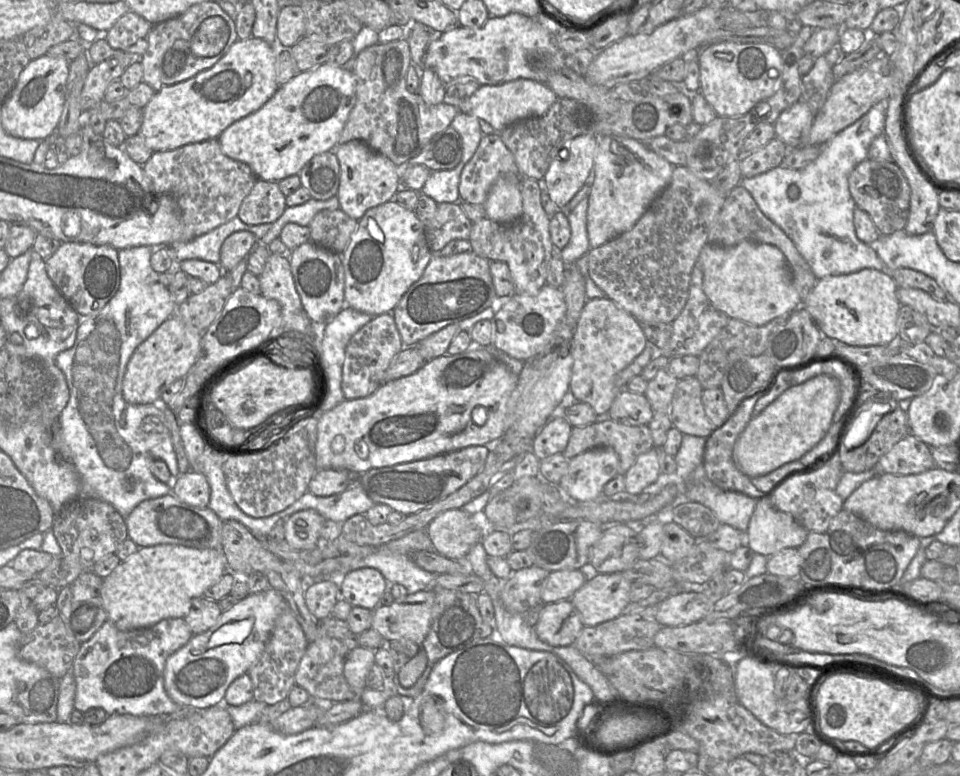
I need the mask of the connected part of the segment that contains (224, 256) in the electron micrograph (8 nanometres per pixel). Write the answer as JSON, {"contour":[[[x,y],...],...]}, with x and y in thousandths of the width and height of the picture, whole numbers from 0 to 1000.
{"contour":[[[248,298],[238,304],[229,322],[229,343],[233,352],[244,347],[269,314],[260,298]]]}

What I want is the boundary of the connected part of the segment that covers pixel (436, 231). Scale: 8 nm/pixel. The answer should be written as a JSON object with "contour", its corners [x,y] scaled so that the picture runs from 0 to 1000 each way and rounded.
{"contour":[[[478,260],[457,262],[452,280],[443,289],[442,298],[447,321],[454,326],[471,309],[489,309],[492,289]]]}

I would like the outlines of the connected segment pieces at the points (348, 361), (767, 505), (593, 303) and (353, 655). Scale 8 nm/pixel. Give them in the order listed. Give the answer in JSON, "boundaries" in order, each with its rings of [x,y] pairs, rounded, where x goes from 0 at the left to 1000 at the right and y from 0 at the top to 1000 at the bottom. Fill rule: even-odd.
{"boundaries":[[[[408,403],[390,407],[364,438],[359,450],[355,499],[360,514],[378,513],[389,508],[399,494],[407,465],[420,450],[420,441]]],[[[803,640],[790,644],[777,686],[777,702],[786,714],[803,718],[816,707],[832,706],[843,686],[824,664],[810,657]]],[[[633,384],[627,385],[615,385],[611,387],[608,397],[606,398],[604,410],[602,412],[602,418],[600,425],[598,428],[597,438],[596,438],[596,459],[597,459],[597,472],[596,472],[596,483],[593,496],[593,503],[597,512],[599,513],[600,518],[607,518],[614,521],[622,535],[626,535],[632,532],[642,513],[643,508],[645,506],[645,501],[641,497],[641,488],[642,485],[653,472],[655,472],[675,446],[674,436],[670,428],[668,418],[655,403],[649,399],[646,394],[640,390],[638,387]]],[[[374,832],[363,841],[358,856],[358,871],[370,893],[382,887],[381,874],[390,856],[392,854],[389,838]]]]}

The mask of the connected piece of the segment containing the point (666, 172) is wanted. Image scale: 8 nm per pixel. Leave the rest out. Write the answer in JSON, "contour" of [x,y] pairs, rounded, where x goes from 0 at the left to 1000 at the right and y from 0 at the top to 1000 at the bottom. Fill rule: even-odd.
{"contour":[[[624,177],[620,193],[619,236],[613,254],[611,299],[615,320],[622,320],[636,308],[657,296],[669,281],[680,259],[700,232],[702,214],[694,205],[676,193],[671,184],[651,177]]]}

